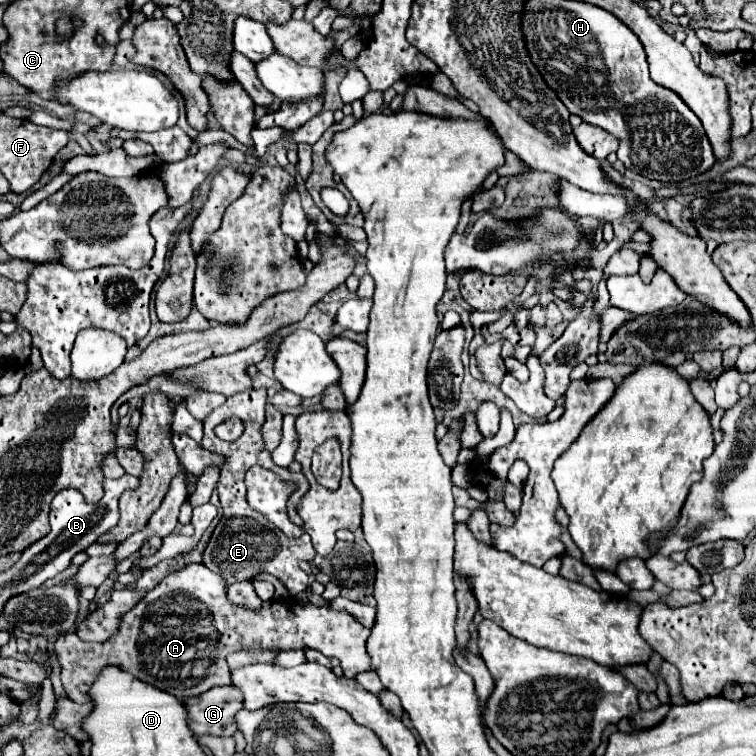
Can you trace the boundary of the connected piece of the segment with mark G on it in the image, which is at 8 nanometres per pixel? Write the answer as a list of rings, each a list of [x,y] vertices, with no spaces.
[[[214,687],[200,697],[182,699],[190,713],[190,729],[196,737],[230,737],[236,733],[234,715],[242,709],[242,695],[236,687]]]

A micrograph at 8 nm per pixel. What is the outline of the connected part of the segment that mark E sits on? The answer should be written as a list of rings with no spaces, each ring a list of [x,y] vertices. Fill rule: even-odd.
[[[266,389],[242,391],[242,393],[228,397],[226,403],[216,407],[204,421],[202,447],[224,457],[224,463],[220,469],[220,481],[218,481],[218,495],[220,495],[220,503],[222,503],[224,513],[222,513],[222,519],[218,521],[216,529],[212,531],[208,545],[202,553],[202,565],[208,567],[210,571],[222,575],[222,579],[226,579],[226,585],[250,581],[258,573],[272,573],[274,577],[278,577],[284,583],[284,587],[292,595],[296,595],[298,591],[304,591],[308,585],[308,575],[300,569],[300,561],[310,561],[310,559],[314,559],[314,553],[316,553],[312,547],[310,535],[304,533],[300,539],[288,539],[276,525],[272,525],[268,519],[264,519],[254,509],[250,509],[246,503],[246,497],[244,497],[246,495],[244,473],[252,465],[266,467],[266,469],[274,471],[282,481],[296,485],[294,493],[288,499],[288,515],[296,525],[300,525],[300,527],[304,525],[296,513],[296,503],[308,491],[308,481],[302,473],[290,473],[286,467],[282,469],[272,463],[270,453],[264,449],[262,435],[260,435],[260,427],[264,423],[264,407],[266,407]],[[228,417],[242,417],[242,423],[244,423],[244,433],[232,443],[220,441],[218,435],[214,433],[214,427],[220,425],[222,421],[226,421]]]

